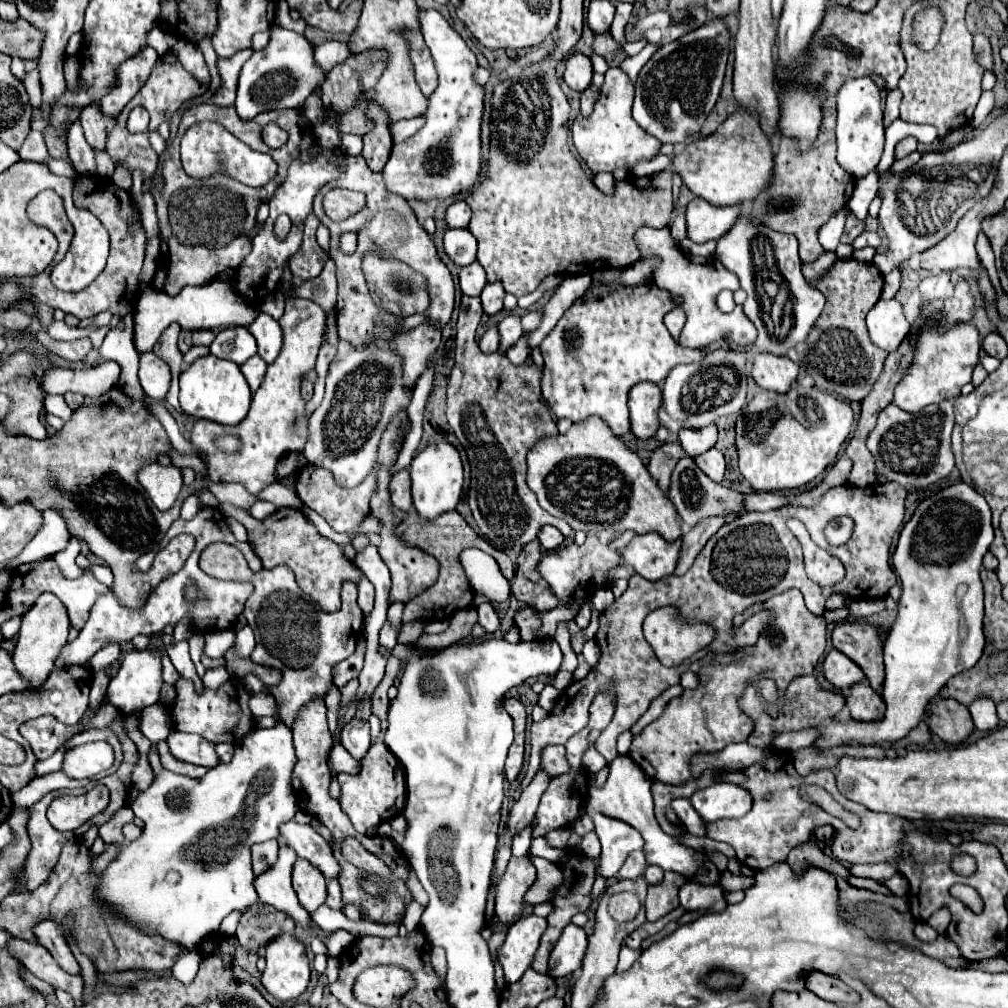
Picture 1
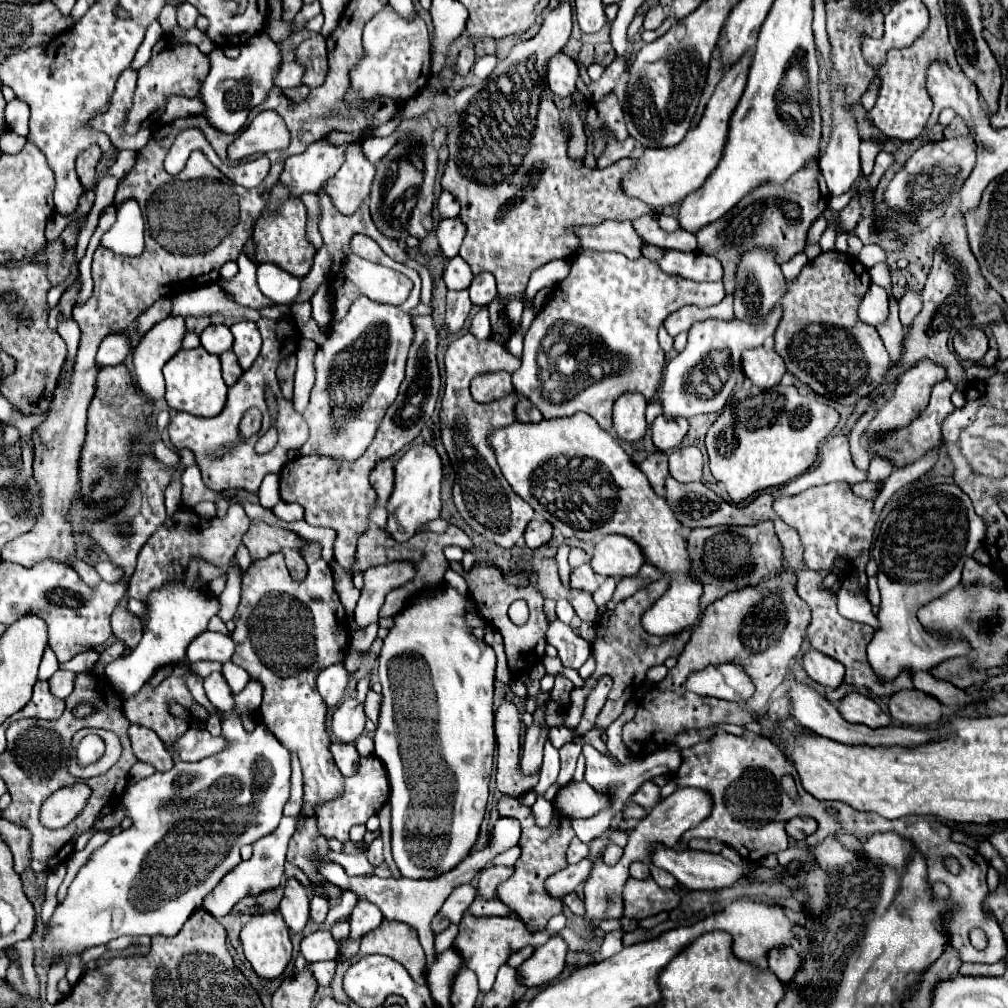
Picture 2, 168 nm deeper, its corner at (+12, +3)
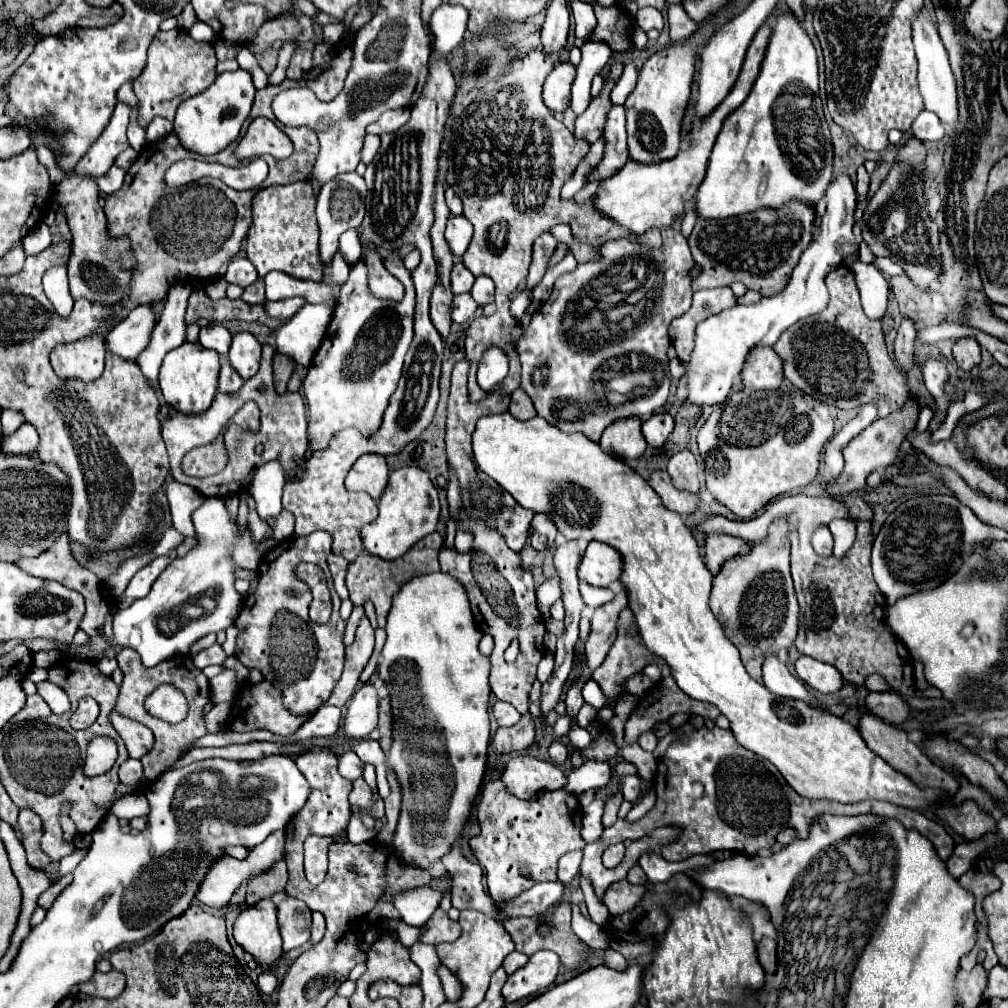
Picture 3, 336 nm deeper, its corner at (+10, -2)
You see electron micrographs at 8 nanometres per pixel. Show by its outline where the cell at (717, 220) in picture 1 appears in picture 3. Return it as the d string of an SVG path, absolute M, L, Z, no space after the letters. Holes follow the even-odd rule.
M782 7L774 17L766 55L750 95L734 113L726 117L720 129L716 147L710 155L706 177L694 197L694 211L704 219L724 219L762 207L782 207L792 199L816 205L832 179L832 157L834 149L830 141L830 129L824 119L818 93L816 49L796 15L788 7Z

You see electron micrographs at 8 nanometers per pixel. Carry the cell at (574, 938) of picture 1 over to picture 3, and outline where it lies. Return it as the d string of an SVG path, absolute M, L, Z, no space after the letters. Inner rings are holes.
M552 951L534 953L522 969L514 971L508 977L502 989L506 1003L546 991L556 981L558 971L560 971L560 959L556 953Z

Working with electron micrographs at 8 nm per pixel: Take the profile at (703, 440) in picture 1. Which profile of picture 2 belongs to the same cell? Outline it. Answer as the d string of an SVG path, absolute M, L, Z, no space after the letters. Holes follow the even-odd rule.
M664 414L652 422L652 440L658 450L676 448L688 432L686 418L666 418Z

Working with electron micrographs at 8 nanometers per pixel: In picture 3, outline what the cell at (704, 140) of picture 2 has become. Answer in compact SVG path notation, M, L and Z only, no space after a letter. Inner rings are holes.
M770 25L760 27L760 31L756 33L756 39L752 41L742 71L730 91L730 95L706 117L702 117L698 123L694 123L690 135L688 135L688 143L686 147L682 147L678 151L678 155L674 159L668 161L660 161L660 163L636 163L634 159L628 159L626 165L612 175L610 179L606 179L600 189L596 191L596 207L598 211L602 211L604 215L612 217L614 221L618 221L620 225L628 227L634 233L644 233L648 227L670 227L682 213L688 201L692 201L692 197L696 195L696 189L700 187L704 175L706 175L706 167L708 167L708 159L716 141L716 135L724 123L724 119L736 109L740 107L740 103L748 97L748 91L752 89L752 83L756 81L756 75L760 71L760 63L764 59L764 51L768 45L768 37L770 37Z

